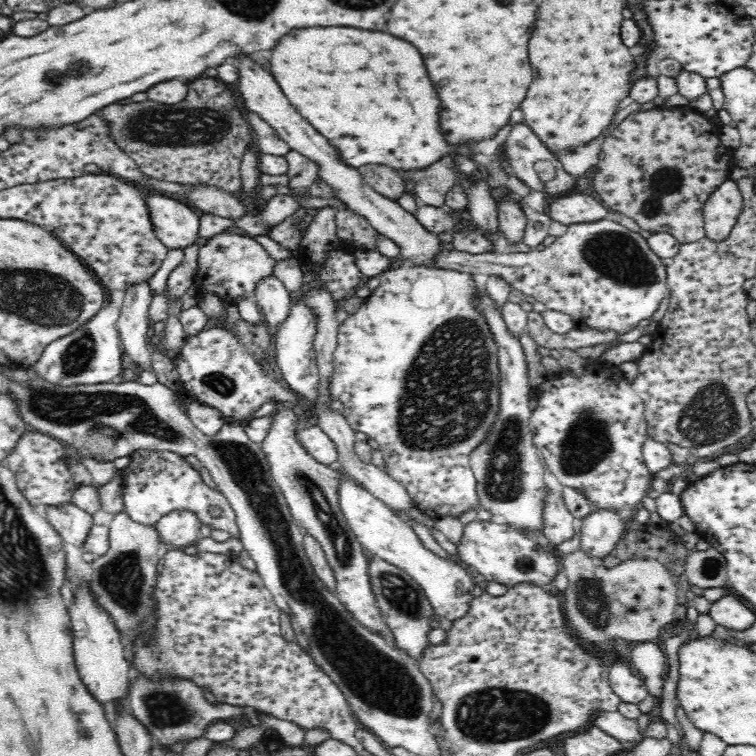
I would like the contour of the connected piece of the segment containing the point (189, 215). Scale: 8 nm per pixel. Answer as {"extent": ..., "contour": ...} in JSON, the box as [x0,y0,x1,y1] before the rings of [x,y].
{"extent":[145,194,198,250],"contour":[[[167,194],[145,196],[148,218],[156,237],[167,248],[186,250],[198,238],[198,214],[187,201]]]}

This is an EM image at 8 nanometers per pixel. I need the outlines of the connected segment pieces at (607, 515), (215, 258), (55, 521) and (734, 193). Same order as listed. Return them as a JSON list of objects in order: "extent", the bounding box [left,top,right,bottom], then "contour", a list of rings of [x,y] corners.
[{"extent":[578,506,626,561],"contour":[[[598,506],[578,523],[581,524],[581,548],[598,561],[616,550],[626,525],[620,511]]]},{"extent":[194,229,277,304],"contour":[[[225,229],[216,234],[214,238],[210,238],[204,246],[200,246],[194,283],[199,287],[198,292],[200,294],[209,292],[220,297],[223,302],[236,304],[240,298],[253,298],[255,282],[258,282],[262,277],[274,274],[273,270],[276,263],[277,261],[254,240],[253,235],[248,236],[248,234],[241,232],[236,234],[236,232],[228,232]]]},{"extent":[46,503,94,548],"contour":[[[66,503],[60,506],[46,505],[47,521],[61,536],[62,541],[84,548],[90,528],[94,524],[93,514],[82,510],[75,504]]]},{"extent":[702,177,743,240],"contour":[[[730,177],[707,197],[702,208],[705,220],[706,237],[711,240],[728,238],[730,230],[736,224],[743,210],[741,188]]]}]

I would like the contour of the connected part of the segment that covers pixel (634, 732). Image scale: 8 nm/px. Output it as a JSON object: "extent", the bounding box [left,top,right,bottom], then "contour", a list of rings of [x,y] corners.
{"extent":[594,710,644,744],"contour":[[[618,710],[616,712],[597,713],[594,727],[604,730],[609,736],[623,743],[638,744],[644,739],[637,720],[629,720]]]}

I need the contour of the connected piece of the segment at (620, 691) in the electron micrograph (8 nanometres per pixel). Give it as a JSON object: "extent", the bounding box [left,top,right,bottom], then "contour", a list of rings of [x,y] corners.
{"extent":[609,660,649,705],"contour":[[[616,660],[609,669],[609,684],[623,702],[638,705],[649,693],[644,682],[634,676],[632,671],[632,667],[626,661]]]}

